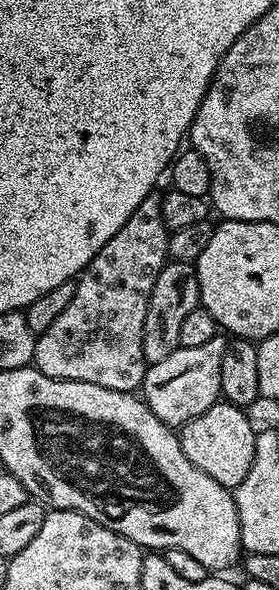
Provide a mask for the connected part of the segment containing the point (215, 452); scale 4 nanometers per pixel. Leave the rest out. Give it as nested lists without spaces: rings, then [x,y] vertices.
[[[217,401],[213,407],[206,409],[206,413],[194,417],[178,431],[182,453],[186,453],[186,457],[190,457],[190,461],[198,465],[206,477],[214,477],[218,485],[229,489],[237,487],[246,478],[246,473],[250,473],[250,465],[254,465],[257,428],[252,427],[248,414],[245,408]]]

